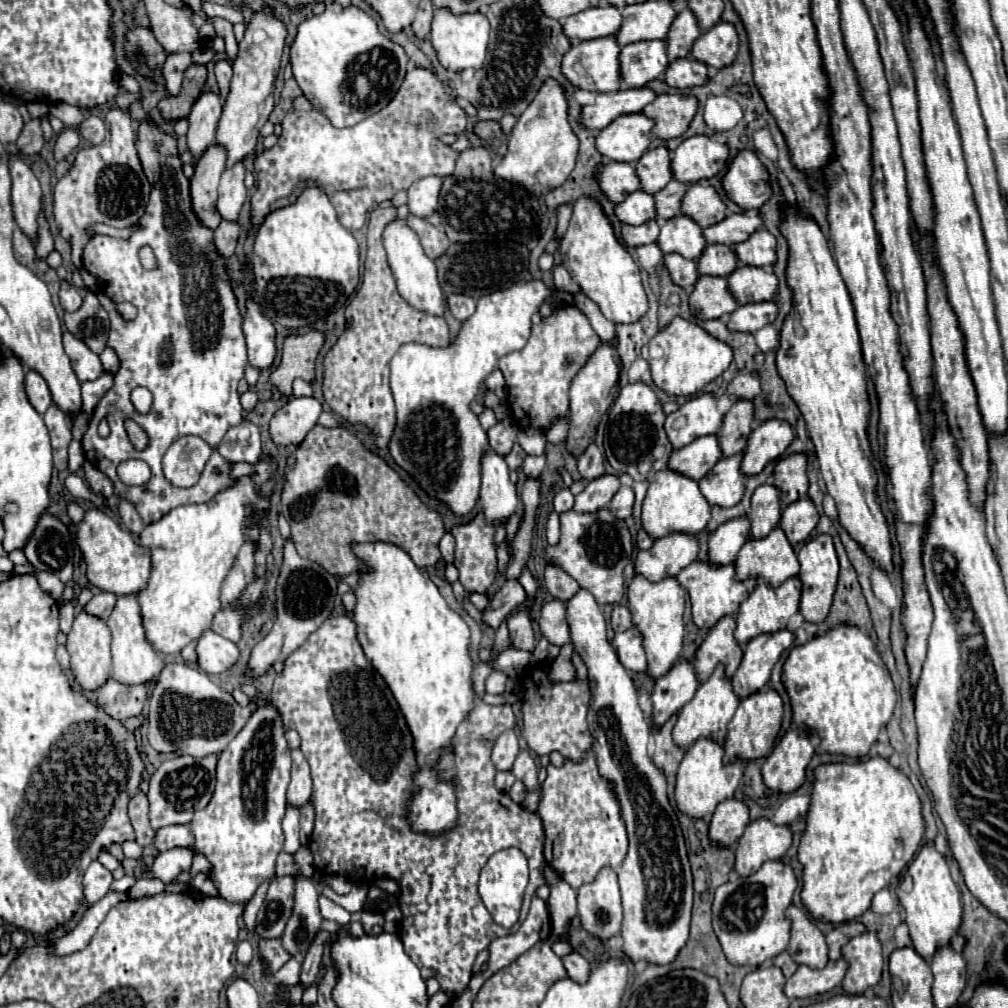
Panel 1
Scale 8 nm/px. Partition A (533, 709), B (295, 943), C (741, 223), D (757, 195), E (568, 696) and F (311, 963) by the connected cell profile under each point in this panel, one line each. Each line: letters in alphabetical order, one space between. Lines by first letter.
A E
B
C
D
F

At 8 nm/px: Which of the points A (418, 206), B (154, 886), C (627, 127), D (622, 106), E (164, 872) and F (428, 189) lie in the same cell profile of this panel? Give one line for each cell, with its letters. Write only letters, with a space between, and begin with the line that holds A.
A F
B
C
D
E

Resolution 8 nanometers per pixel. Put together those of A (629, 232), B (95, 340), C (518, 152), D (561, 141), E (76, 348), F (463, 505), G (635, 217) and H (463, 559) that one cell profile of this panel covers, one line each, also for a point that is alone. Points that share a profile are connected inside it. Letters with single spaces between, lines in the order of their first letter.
A
B
C D
E
F
G
H

